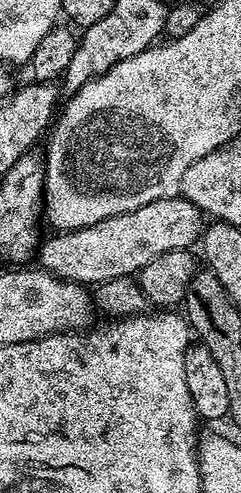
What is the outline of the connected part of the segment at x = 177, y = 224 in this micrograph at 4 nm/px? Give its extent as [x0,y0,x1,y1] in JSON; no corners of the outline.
[38,199,205,285]

